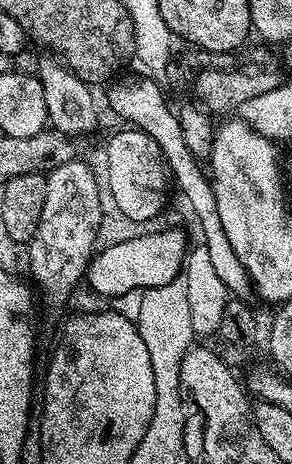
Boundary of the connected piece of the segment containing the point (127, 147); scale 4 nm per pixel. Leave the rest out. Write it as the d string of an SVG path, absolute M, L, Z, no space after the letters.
M122 127L119 133L114 133L110 137L110 142L106 145L106 181L110 184L110 197L114 200L114 205L127 217L130 221L150 221L162 208L166 205L166 192L172 189L172 176L170 170L167 168L165 158L162 156L161 147L159 147L157 140L150 135L145 128L142 127Z

